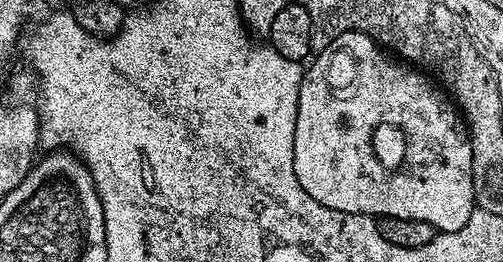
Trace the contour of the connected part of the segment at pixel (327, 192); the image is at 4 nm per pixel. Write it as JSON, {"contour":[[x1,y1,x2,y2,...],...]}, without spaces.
{"contour":[[347,31,334,37,334,41,330,41,326,49,315,52,314,58,307,64,302,85,298,89,298,117,294,125,292,168,298,177,298,185,302,185,302,189,306,189,306,193,310,193,314,201,318,201,318,205,326,205,326,209,338,209,342,213,358,213,380,219,406,217,410,221,426,221,431,227,435,227,437,232,442,232,462,229,462,225,470,221,470,213,477,208,472,180,472,140,468,137,468,128,459,110,423,70,407,62,397,61,385,48,361,31]]}

